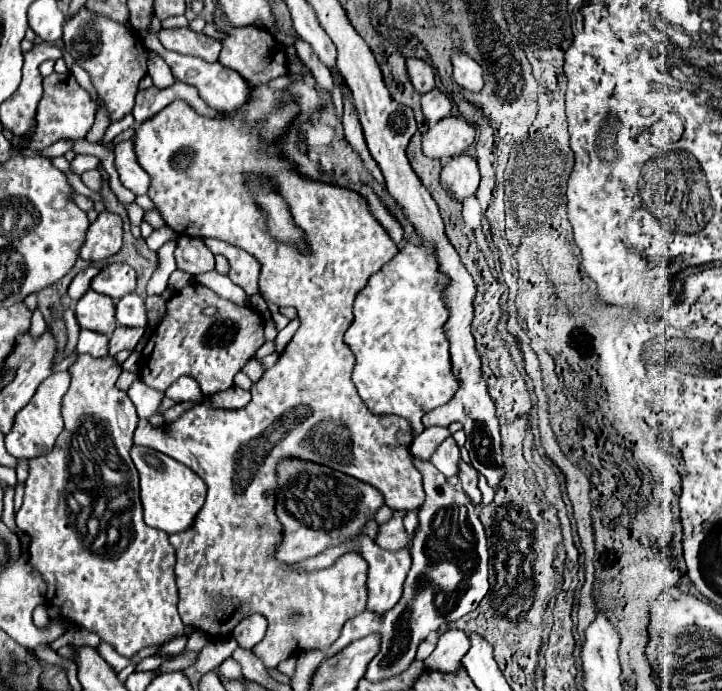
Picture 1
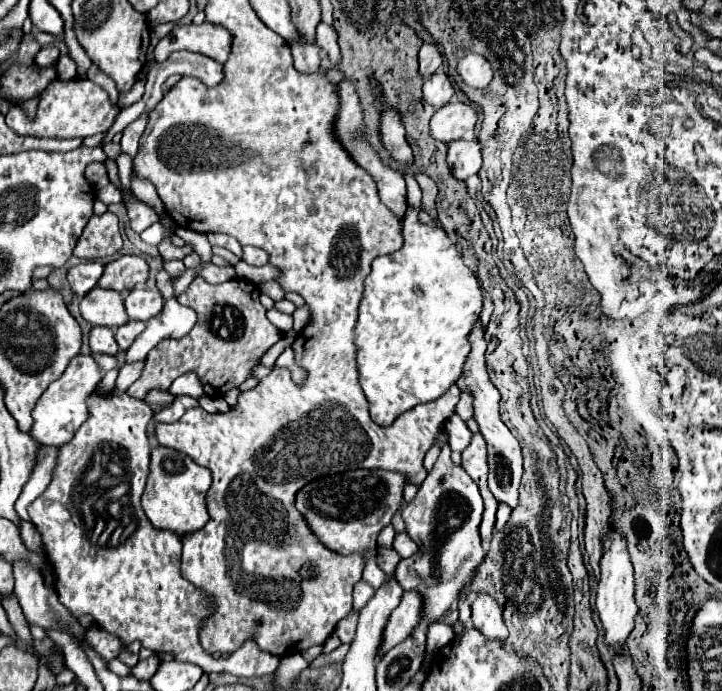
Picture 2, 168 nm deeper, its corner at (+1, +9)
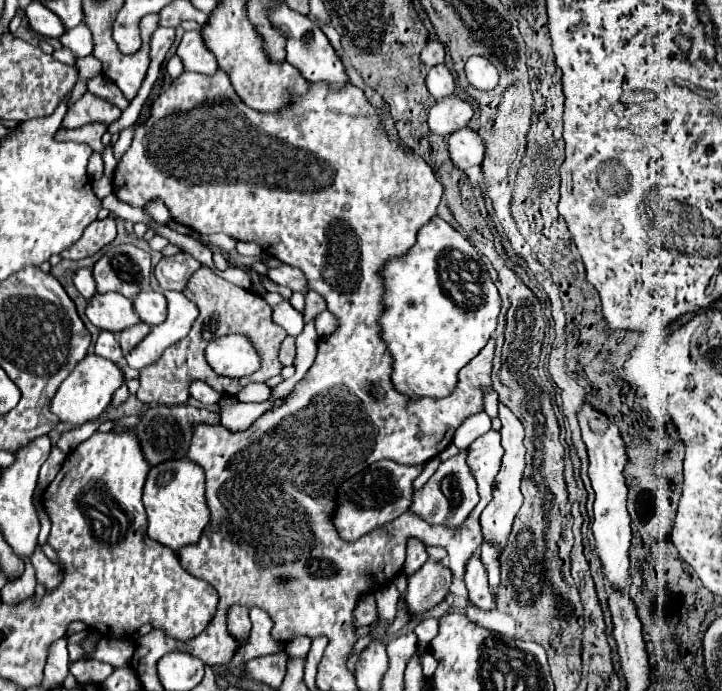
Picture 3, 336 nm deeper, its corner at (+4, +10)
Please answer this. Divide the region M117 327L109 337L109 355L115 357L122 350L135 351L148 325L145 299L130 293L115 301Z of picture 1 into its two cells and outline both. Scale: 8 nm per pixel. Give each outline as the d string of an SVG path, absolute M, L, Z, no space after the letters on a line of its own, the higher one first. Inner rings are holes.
M130 293L115 301L117 325L127 327L147 327L148 309L145 299Z
M117 325L109 337L109 355L115 357L122 350L135 351L145 334L145 327L127 327Z

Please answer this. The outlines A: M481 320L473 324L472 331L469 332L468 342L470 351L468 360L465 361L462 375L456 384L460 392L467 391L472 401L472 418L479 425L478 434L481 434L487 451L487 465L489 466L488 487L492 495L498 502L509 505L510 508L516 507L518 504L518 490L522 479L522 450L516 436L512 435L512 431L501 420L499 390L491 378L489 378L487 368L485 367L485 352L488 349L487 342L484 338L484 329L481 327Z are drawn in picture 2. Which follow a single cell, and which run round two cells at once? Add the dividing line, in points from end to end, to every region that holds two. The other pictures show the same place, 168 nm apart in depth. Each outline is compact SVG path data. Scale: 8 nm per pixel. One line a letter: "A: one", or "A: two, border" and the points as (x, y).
A: one

